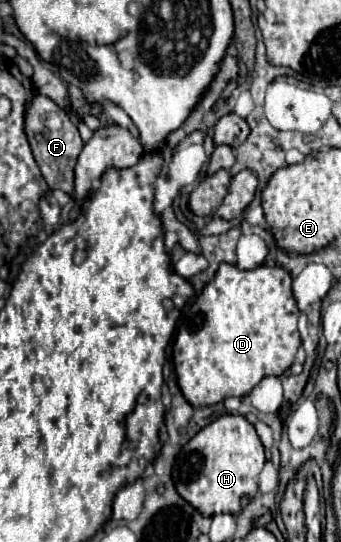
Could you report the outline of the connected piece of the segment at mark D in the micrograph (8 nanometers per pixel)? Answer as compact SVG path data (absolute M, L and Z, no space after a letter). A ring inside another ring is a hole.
M222 263L216 271L216 277L204 287L190 307L186 321L180 321L174 339L174 371L186 401L194 407L216 405L226 397L248 395L268 375L282 375L294 363L296 351L300 347L298 315L300 311L292 297L292 277L286 269L278 265L262 265L242 271L236 265Z

